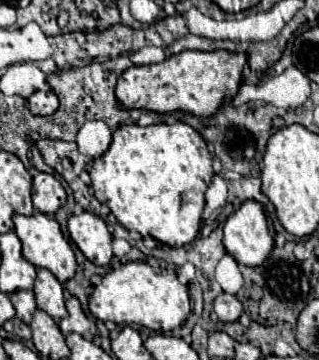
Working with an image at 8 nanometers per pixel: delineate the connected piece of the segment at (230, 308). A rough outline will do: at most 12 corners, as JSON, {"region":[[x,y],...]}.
{"region":[[219,294],[213,310],[221,322],[235,322],[243,304],[233,294]]}

